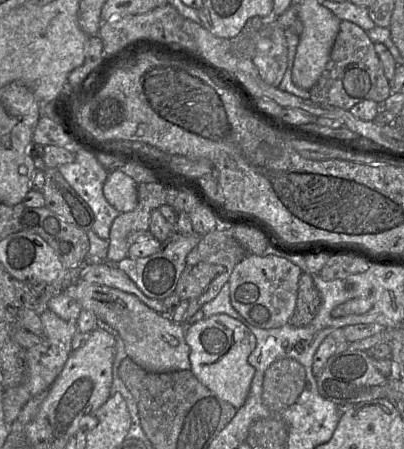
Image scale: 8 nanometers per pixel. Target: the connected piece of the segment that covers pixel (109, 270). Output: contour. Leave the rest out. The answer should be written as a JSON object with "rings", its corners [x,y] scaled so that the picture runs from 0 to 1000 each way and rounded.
{"rings":[[[210,579],[208,584],[213,584],[210,592],[196,612],[198,626],[260,635],[329,655],[366,684],[396,699],[408,699],[403,670],[364,661],[319,615],[287,590],[262,581]]]}

